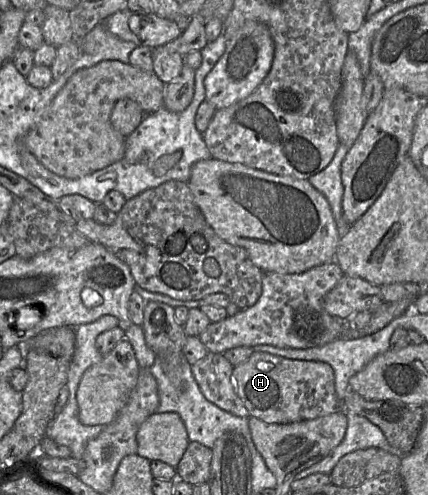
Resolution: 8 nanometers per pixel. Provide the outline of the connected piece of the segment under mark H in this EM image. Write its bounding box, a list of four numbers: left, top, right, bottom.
[233,352,342,423]

